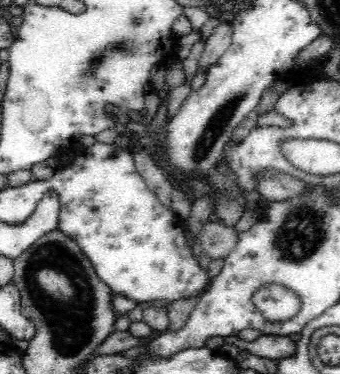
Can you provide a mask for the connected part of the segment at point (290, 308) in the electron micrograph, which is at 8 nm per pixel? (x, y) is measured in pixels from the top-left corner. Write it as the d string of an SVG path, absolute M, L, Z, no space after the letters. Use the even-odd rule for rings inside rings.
M271 286L258 289L253 296L254 305L271 322L294 317L302 307L299 297L286 288Z

